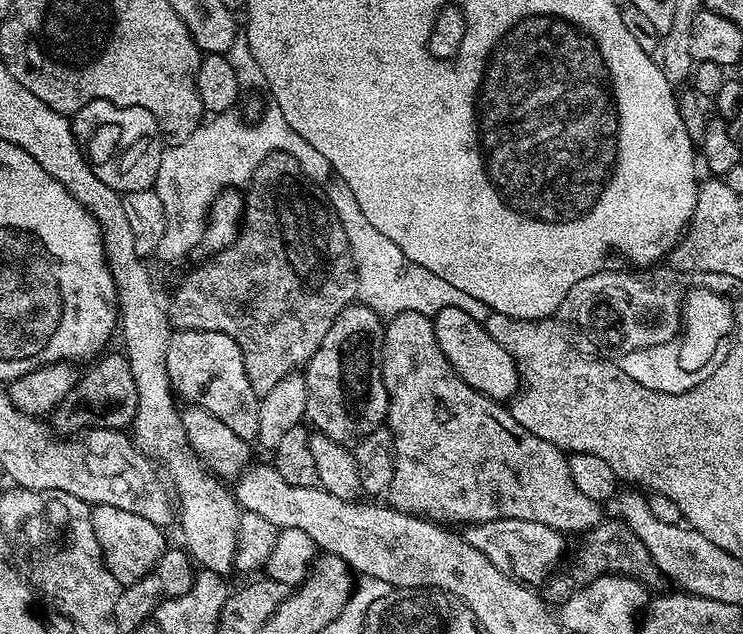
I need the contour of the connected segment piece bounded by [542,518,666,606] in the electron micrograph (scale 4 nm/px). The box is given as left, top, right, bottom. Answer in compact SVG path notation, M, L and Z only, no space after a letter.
M606 518L600 524L581 537L580 548L576 554L576 564L572 568L570 582L564 580L556 581L549 579L545 585L545 592L542 592L543 599L552 606L559 606L568 601L575 592L575 589L584 588L598 577L604 575L629 576L639 581L645 587L656 588L665 584L665 577L657 568L653 558L645 548L644 543L630 530L628 525L618 518Z

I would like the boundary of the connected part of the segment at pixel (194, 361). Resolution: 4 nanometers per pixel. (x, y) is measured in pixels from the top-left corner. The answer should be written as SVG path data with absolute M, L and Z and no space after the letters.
M173 331L166 346L166 370L170 370L177 397L185 396L189 405L214 414L243 440L252 442L259 437L261 397L246 378L242 350L238 350L234 338L217 332Z

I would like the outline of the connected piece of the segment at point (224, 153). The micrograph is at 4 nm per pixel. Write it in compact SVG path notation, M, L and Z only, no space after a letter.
M275 102L269 103L260 120L253 124L243 124L236 114L216 114L201 123L194 134L169 143L161 151L154 185L154 191L158 198L162 198L166 210L166 234L160 243L159 255L168 260L180 260L195 248L199 249L208 210L217 196L229 186L247 185L271 152L289 152L311 180L324 182L333 175L332 165L318 154L318 150L314 150L314 146L310 146L310 142L306 142L306 138L302 138L302 134L298 134L298 130L294 130L294 126L290 126L290 122L286 122L286 118L282 118L282 110Z

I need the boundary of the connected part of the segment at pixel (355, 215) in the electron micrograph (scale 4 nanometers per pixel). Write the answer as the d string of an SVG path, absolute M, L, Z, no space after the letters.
M339 178L327 181L326 195L330 206L338 214L338 222L342 222L342 230L346 230L346 238L352 247L352 257L356 263L356 291L359 303L365 304L380 313L381 317L391 318L399 312L417 312L423 316L436 316L438 310L446 310L446 306L458 306L458 310L466 310L470 318L484 322L488 319L489 308L486 302L478 302L466 290L458 290L446 278L438 278L434 270L426 270L426 266L418 266L366 214L362 214L362 206L358 206L358 198L354 198L354 190L346 186L346 182Z

